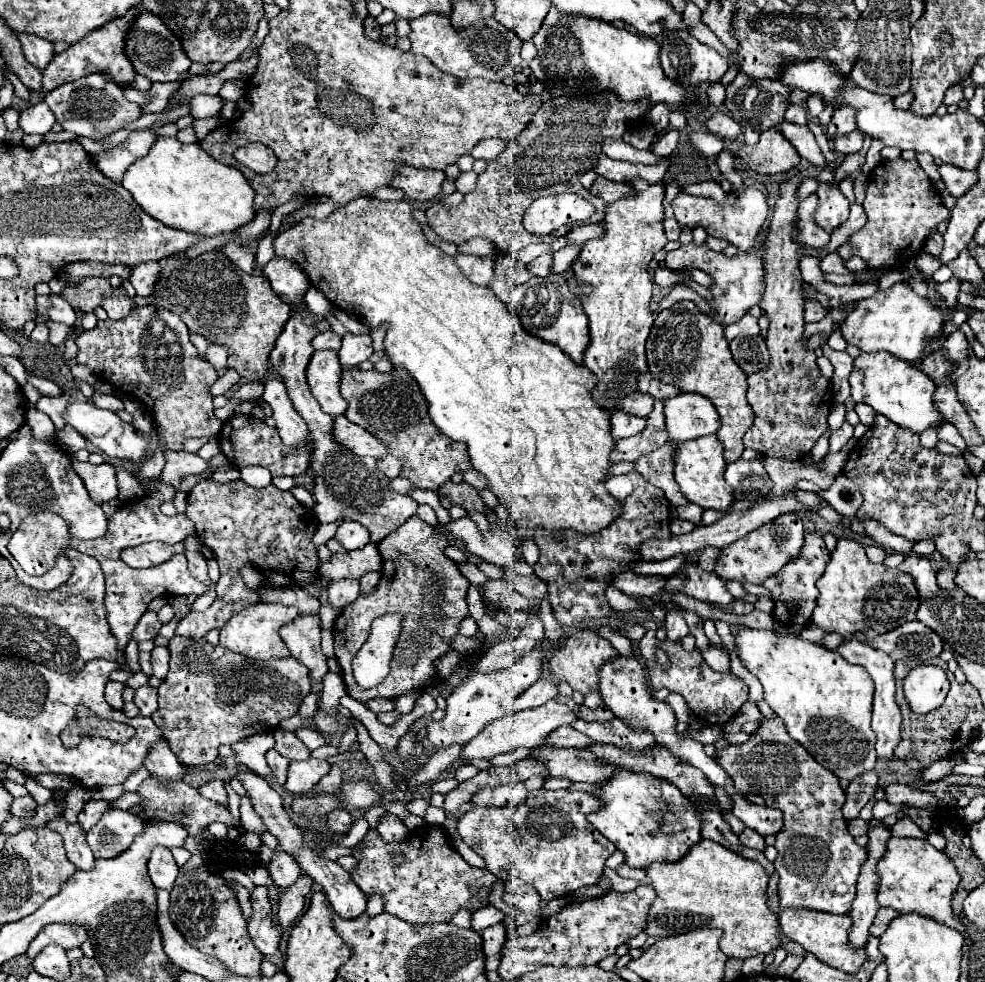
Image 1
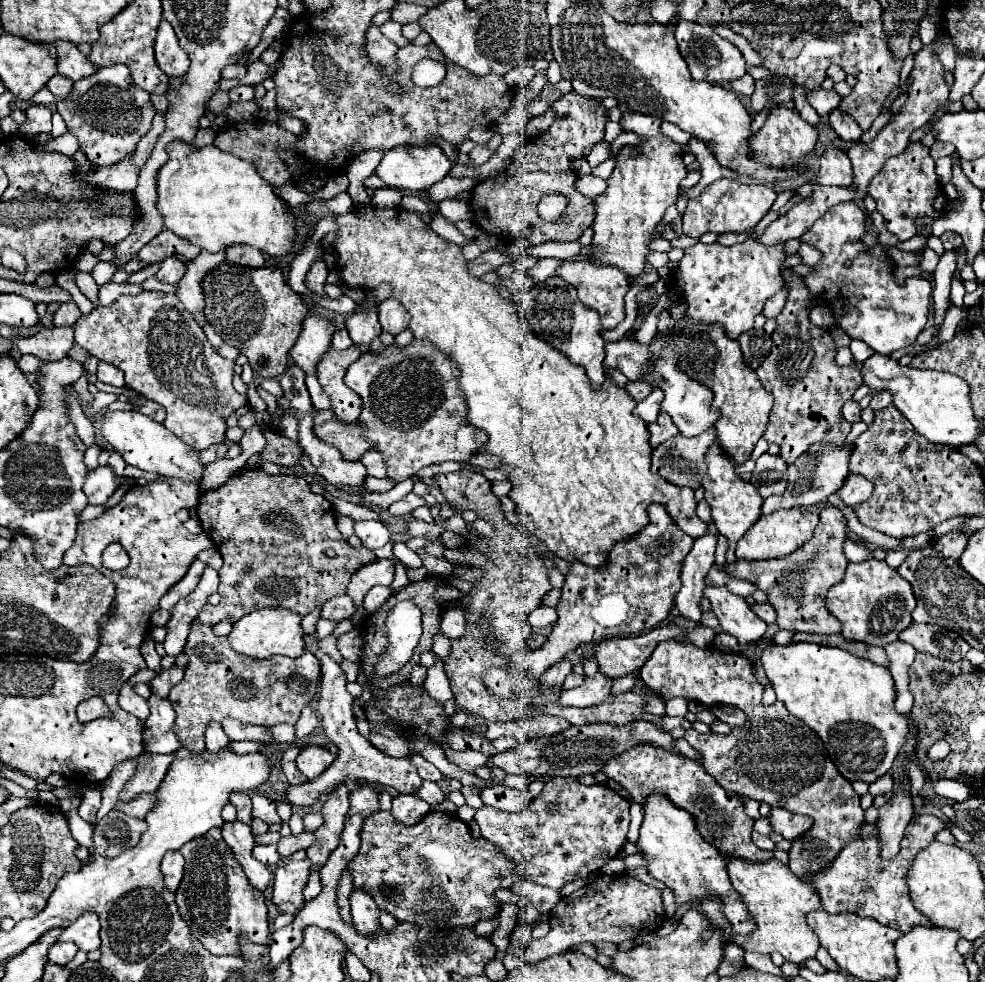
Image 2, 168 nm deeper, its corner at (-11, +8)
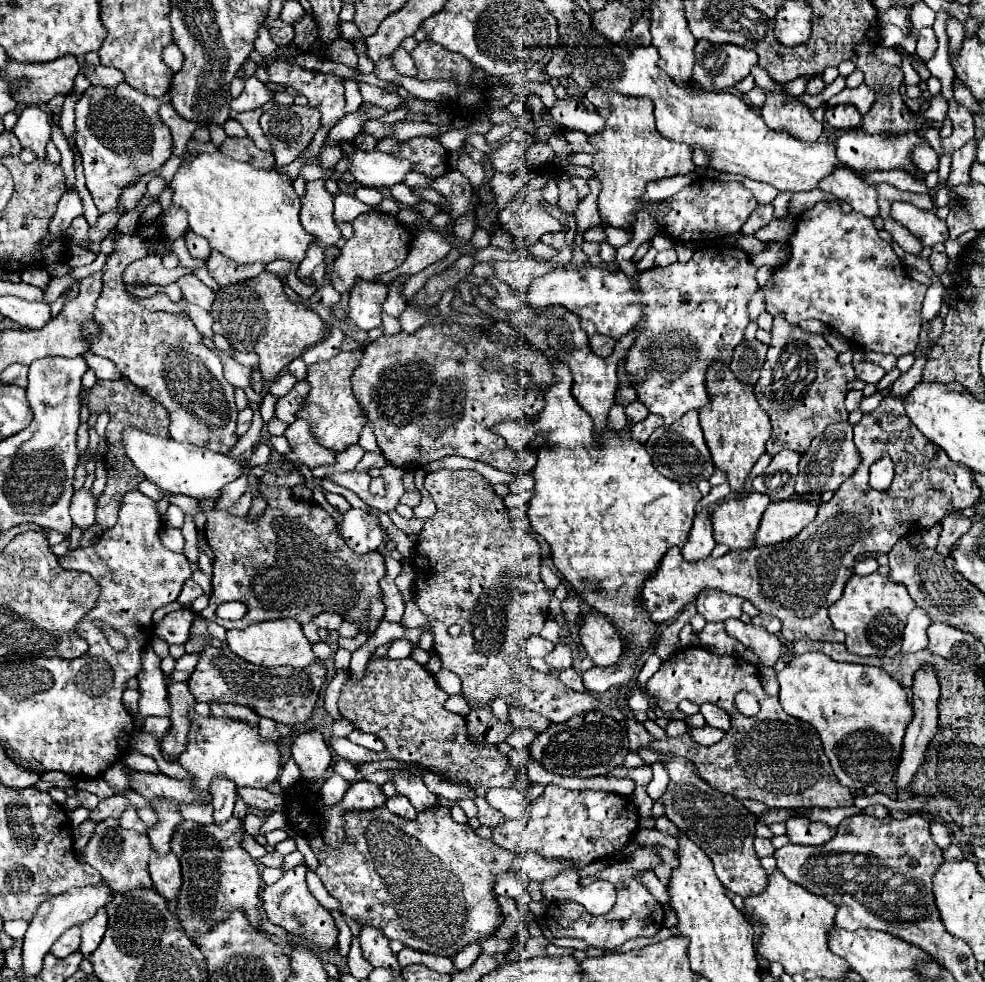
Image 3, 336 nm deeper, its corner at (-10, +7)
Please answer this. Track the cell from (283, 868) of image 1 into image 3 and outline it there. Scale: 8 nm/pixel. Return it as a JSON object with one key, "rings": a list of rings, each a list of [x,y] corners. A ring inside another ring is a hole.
{"rings":[[[299,864],[291,870],[287,870],[275,884],[265,886],[263,890],[263,910],[269,918],[269,922],[285,928],[291,934],[297,934],[309,942],[313,942],[315,946],[321,948],[333,948],[337,944],[337,928],[335,928],[335,920],[333,916],[317,902],[317,898],[309,892],[307,882],[305,882],[305,874],[307,874],[307,866]]]}

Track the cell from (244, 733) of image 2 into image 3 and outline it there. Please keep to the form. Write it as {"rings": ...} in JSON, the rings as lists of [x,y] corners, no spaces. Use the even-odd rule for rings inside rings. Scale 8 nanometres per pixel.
{"rings":[[[211,704],[211,716],[215,718],[235,718],[235,720],[243,720],[251,726],[257,726],[259,722],[259,716],[247,708],[247,706],[239,706],[239,704]]]}

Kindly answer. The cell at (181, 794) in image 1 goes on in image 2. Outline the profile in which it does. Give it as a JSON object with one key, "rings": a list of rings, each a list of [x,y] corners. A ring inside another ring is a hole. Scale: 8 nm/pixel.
{"rings":[[[152,793],[152,795],[138,795],[138,797],[132,799],[132,801],[118,803],[114,809],[122,811],[122,813],[126,813],[126,815],[132,815],[132,817],[136,817],[136,819],[144,819],[146,811],[154,805],[154,801],[156,801],[156,795],[154,795],[154,793]]]}

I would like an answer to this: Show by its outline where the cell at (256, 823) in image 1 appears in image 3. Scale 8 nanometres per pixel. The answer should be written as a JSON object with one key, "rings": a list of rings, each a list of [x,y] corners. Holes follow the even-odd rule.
{"rings":[[[249,812],[247,816],[245,816],[245,830],[251,834],[251,836],[257,836],[259,834],[259,830],[261,830],[261,826],[265,824],[265,814],[253,814],[253,812]]]}

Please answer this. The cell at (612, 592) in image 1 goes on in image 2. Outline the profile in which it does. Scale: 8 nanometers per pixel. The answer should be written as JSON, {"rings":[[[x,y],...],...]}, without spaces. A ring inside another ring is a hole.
{"rings":[[[724,585],[706,587],[704,593],[712,603],[712,611],[720,621],[720,629],[736,637],[742,651],[746,651],[748,645],[762,639],[762,635],[766,633],[766,623],[752,613],[752,609],[746,605],[742,597],[728,593]]]}

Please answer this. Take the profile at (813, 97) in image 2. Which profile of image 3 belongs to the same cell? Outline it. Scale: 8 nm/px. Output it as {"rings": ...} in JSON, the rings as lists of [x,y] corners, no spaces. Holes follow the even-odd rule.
{"rings":[[[861,84],[859,88],[841,90],[837,96],[833,96],[827,102],[827,108],[833,108],[837,104],[853,104],[861,114],[865,114],[873,102],[875,102],[875,92],[871,88],[867,88],[865,84]]]}

